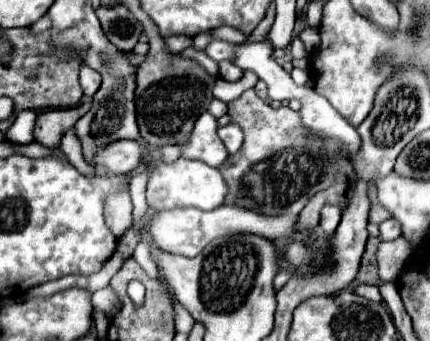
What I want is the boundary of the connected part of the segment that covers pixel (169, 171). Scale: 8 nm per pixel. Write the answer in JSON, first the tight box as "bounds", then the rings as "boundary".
{"bounds":[144,148,228,212],"boundary":[[[154,148],[144,156],[144,160],[156,162],[148,176],[148,188],[146,188],[146,200],[152,212],[172,210],[172,208],[200,208],[200,210],[214,210],[226,202],[228,196],[228,184],[222,178],[222,174],[204,162],[178,158],[176,162],[162,162],[160,148]]]}

